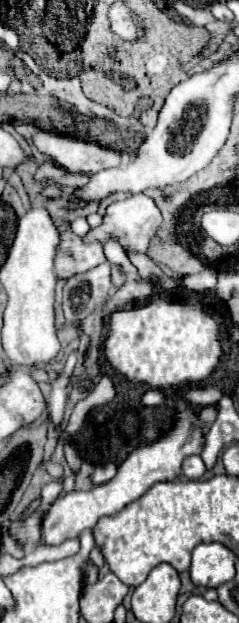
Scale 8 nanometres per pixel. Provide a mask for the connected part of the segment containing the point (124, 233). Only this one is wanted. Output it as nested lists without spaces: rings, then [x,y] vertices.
[[[134,194],[122,202],[116,202],[108,208],[104,224],[92,228],[86,234],[86,240],[104,242],[108,236],[118,236],[124,248],[136,252],[146,252],[150,238],[160,226],[162,216],[154,200],[146,194]]]

